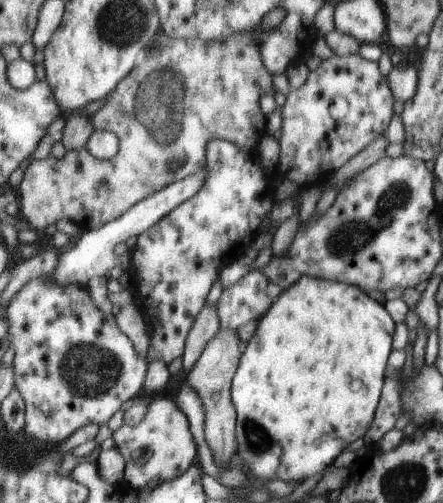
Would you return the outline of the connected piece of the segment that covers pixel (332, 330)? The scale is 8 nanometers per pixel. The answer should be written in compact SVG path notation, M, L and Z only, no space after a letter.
M303 275L288 286L258 320L255 332L247 342L245 356L241 357L240 368L232 381L232 401L237 409L237 456L239 460L257 477L264 481L282 479L294 485L307 477L321 472L331 465L348 444L361 438L372 425L386 379L387 358L392 351L391 341L395 322L380 302L370 298L366 291L352 283L337 282Z

